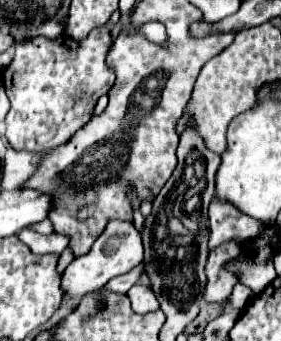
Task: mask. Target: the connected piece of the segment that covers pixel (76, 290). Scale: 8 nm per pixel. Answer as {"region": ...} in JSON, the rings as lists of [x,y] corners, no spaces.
{"region":[[[112,220],[106,230],[100,234],[100,238],[94,242],[92,250],[84,256],[78,256],[66,270],[64,270],[64,296],[84,296],[88,292],[96,292],[102,286],[106,286],[108,280],[114,276],[130,272],[134,266],[138,266],[144,258],[142,250],[142,238],[140,232],[136,230],[134,222],[122,222],[122,220]]]}

